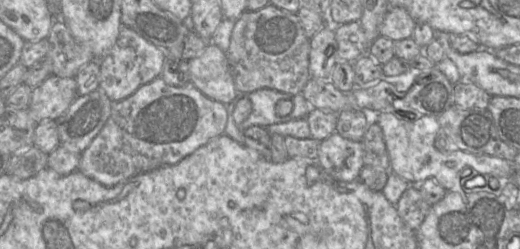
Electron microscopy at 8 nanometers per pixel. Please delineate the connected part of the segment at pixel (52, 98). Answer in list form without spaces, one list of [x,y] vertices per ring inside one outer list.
[[[51,75],[32,89],[28,109],[37,123],[42,120],[55,120],[66,112],[77,96],[74,77]]]

